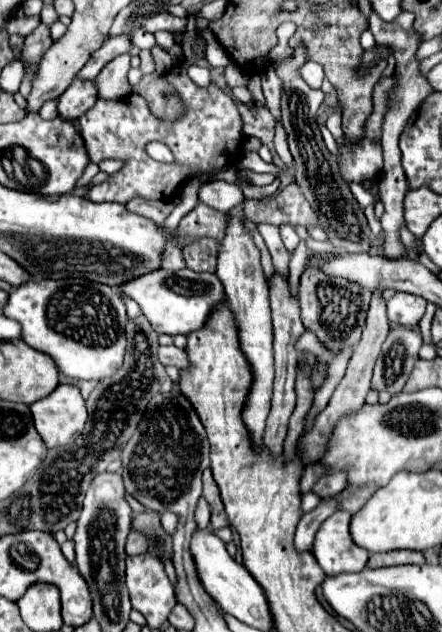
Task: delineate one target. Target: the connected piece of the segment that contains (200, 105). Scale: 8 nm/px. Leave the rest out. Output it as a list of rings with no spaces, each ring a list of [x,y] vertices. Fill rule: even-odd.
[[[184,59],[182,63],[174,65],[166,73],[168,83],[174,87],[176,95],[180,97],[184,105],[184,113],[174,121],[158,119],[150,111],[146,99],[136,93],[118,101],[98,99],[94,107],[78,119],[82,127],[82,139],[86,143],[86,149],[92,161],[96,163],[102,159],[124,161],[124,167],[118,173],[110,175],[104,183],[90,187],[86,199],[94,203],[102,203],[102,201],[128,203],[134,197],[168,199],[168,197],[176,197],[178,189],[194,175],[212,173],[228,165],[236,165],[236,161],[242,157],[242,151],[244,151],[242,117],[238,113],[238,107],[234,99],[226,95],[218,85],[210,83],[208,87],[198,87],[194,81],[190,81],[188,77],[190,65],[192,63]],[[188,139],[192,143],[192,149],[188,145]],[[150,141],[160,141],[168,145],[174,155],[174,163],[160,163],[152,159],[146,153],[146,145]]]

